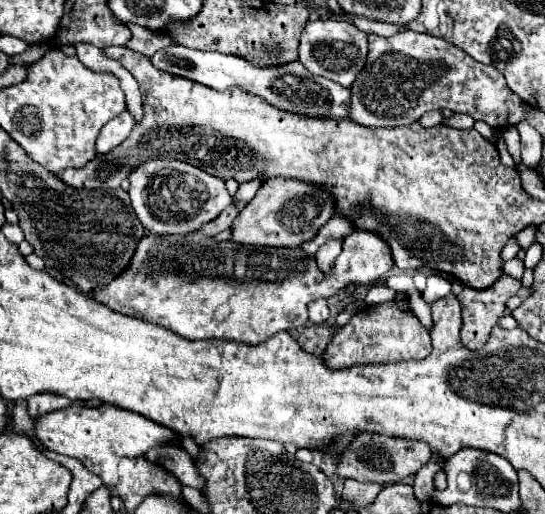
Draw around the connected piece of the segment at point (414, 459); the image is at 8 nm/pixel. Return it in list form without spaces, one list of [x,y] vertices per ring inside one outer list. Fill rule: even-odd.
[[[361,433],[347,447],[339,463],[339,477],[389,485],[389,483],[399,483],[409,475],[415,475],[429,459],[431,459],[431,451],[429,445],[423,441],[407,441],[407,439],[373,435],[373,433]]]

